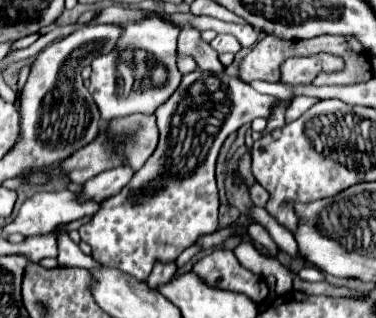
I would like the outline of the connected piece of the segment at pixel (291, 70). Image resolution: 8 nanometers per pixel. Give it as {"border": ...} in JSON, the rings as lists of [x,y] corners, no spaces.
{"border":[[[319,52],[303,58],[289,58],[281,64],[281,82],[291,86],[311,86],[321,72],[339,72],[345,68],[343,58],[327,52]]]}

